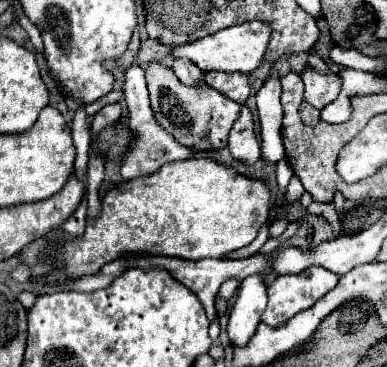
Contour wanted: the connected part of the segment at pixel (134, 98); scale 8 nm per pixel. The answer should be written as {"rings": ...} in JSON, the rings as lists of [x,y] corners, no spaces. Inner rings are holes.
{"rings":[[[132,63],[128,67],[124,67],[124,95],[126,95],[126,103],[128,103],[128,111],[130,111],[130,123],[128,129],[132,133],[132,145],[128,149],[128,153],[122,157],[122,179],[130,181],[142,175],[150,175],[156,169],[160,169],[164,163],[170,161],[178,161],[178,159],[192,159],[198,153],[192,153],[190,149],[184,149],[180,143],[174,141],[172,135],[168,135],[154,119],[154,113],[150,109],[150,101],[148,101],[148,89],[146,89],[146,79],[144,79],[144,71]]]}

